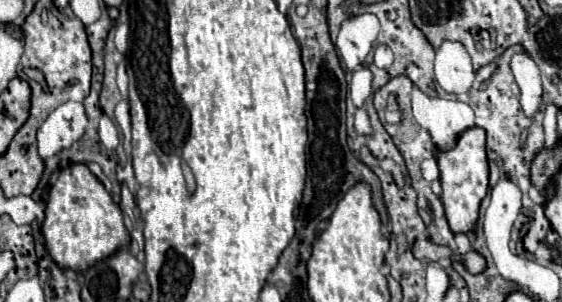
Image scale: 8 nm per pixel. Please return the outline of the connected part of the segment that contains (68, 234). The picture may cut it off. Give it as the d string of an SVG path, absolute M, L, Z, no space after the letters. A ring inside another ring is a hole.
M73 163L63 169L59 179L51 185L45 207L43 237L53 261L61 269L75 271L85 271L97 263L97 259L113 255L113 251L129 243L129 233L125 229L119 205L115 205L103 183L83 163Z

